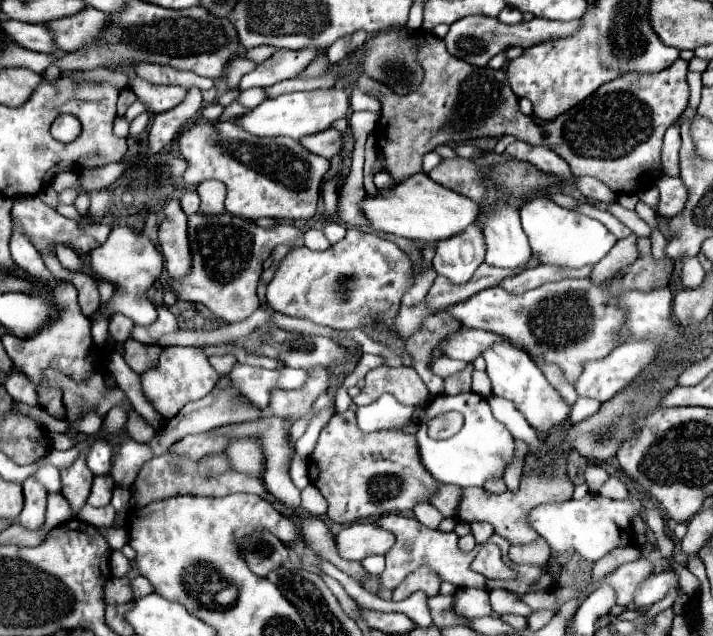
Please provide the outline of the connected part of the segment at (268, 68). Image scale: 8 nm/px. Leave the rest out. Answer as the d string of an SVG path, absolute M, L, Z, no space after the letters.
M276 50L272 58L268 58L266 62L258 64L256 70L242 76L240 90L248 90L254 86L268 88L280 80L294 78L316 58L316 54L316 50Z

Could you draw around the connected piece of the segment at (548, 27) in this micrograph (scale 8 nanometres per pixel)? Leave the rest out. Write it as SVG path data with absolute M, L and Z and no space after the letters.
M466 16L454 22L444 36L446 48L452 56L472 64L472 66L486 66L490 58L494 58L498 52L510 48L510 46L520 46L520 48L530 48L534 44L546 42L546 40L556 40L556 38L566 38L576 32L580 26L580 20L572 22L558 22L558 20L544 20L544 18L534 18L530 22L520 22L520 24L502 24L498 18L490 16Z

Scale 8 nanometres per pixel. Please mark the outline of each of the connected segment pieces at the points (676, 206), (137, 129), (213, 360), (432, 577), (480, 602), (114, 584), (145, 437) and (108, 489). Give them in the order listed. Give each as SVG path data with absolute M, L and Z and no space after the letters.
M660 176L658 178L658 188L660 188L660 202L656 206L656 214L660 218L670 218L680 212L686 204L686 188L680 178L670 178L670 176Z
M140 114L138 118L134 118L134 120L130 122L130 132L128 132L128 136L130 136L130 138L140 136L140 134L146 130L148 120L150 120L150 114Z
M224 354L224 356L208 356L208 362L212 364L212 368L224 376L230 372L230 368L236 364L236 358L232 354Z
M420 566L416 568L416 572L408 574L404 578L404 582L394 590L394 600L404 600L408 596L412 596L414 592L424 592L428 597L436 596L440 590L440 576L436 576L436 572L432 572L428 566Z
M458 588L454 594L454 612L466 618L472 616L490 616L492 608L488 602L488 592L486 590L476 590L476 588Z
M110 578L104 584L104 602L106 604L126 604L132 600L128 578Z
M134 408L128 410L128 420L130 420L130 430L132 430L132 440L136 442L148 442L154 436L154 428L134 412Z
M110 476L94 478L94 484L92 484L92 492L90 492L88 502L92 506L104 506L104 504L110 502L112 490L114 490L114 480Z

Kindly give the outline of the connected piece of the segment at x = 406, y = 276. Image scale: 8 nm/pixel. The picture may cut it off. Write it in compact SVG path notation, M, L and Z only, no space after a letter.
M350 228L346 232L346 238L340 240L338 244L332 244L328 250L310 250L306 246L292 250L282 262L280 268L276 270L272 282L268 284L266 290L266 302L282 314L296 316L296 318L306 318L316 324L334 328L334 330L368 330L374 328L374 340L386 344L386 346L396 346L402 350L404 364L410 364L410 356L406 354L405 341L401 338L396 340L394 330L388 330L384 322L392 320L400 308L400 298L406 292L406 288L412 284L412 264L410 258L392 242L380 238L378 234L372 232L362 232L358 228Z

